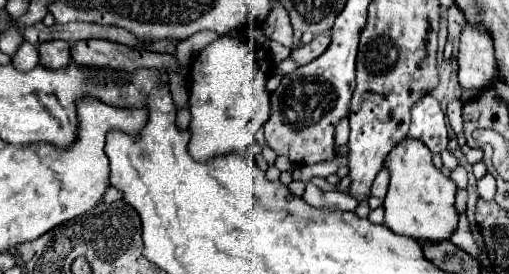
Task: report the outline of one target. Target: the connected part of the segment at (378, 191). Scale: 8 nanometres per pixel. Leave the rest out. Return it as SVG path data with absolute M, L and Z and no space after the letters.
M382 169L382 171L376 175L374 183L372 183L372 197L384 199L384 197L386 197L386 189L388 189L388 173L386 173L386 169Z

